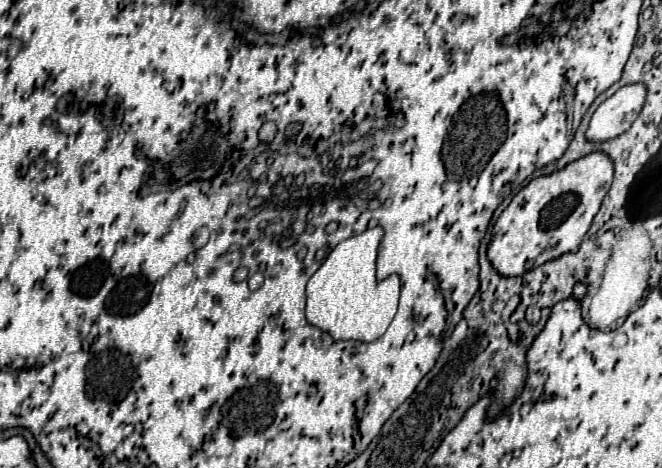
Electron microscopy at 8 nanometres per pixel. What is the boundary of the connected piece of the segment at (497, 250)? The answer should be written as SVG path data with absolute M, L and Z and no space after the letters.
M590 153L570 165L566 165L562 171L552 173L552 175L544 175L538 179L532 179L512 201L510 205L502 211L502 215L498 217L494 231L492 231L492 239L488 243L488 259L492 263L492 267L502 275L502 277L518 277L528 273L534 267L540 267L552 259L558 259L564 253L576 251L582 243L582 237L586 235L586 231L590 229L590 223L594 219L594 215L600 209L602 199L606 197L610 185L612 185L612 175L614 175L614 167L608 155L604 153Z

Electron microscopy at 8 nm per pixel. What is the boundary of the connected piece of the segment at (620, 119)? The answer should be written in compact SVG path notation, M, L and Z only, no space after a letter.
M642 83L624 85L594 111L590 127L586 131L586 139L594 143L604 143L622 135L640 115L644 101L646 91Z

